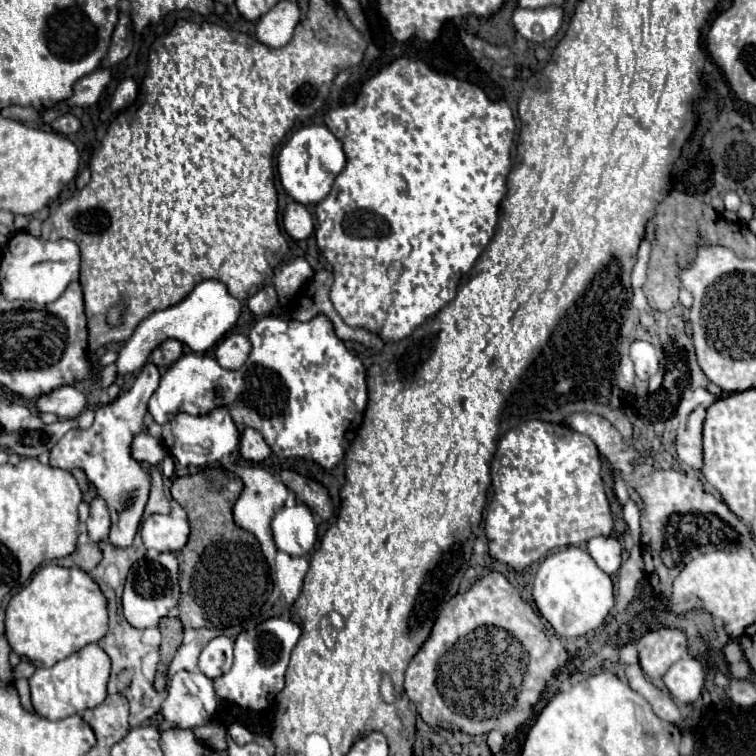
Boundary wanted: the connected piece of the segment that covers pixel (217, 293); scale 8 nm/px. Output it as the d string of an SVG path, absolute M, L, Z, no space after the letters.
M210 279L210 281L198 283L184 301L180 301L178 305L168 307L164 311L152 313L148 319L144 319L136 327L134 335L122 345L122 349L118 353L118 361L116 361L118 373L126 375L126 373L142 369L146 365L152 349L156 349L166 339L178 339L180 343L186 343L194 353L204 353L204 351L212 349L224 337L224 333L236 325L240 311L242 311L242 303L236 297L232 297L220 281Z

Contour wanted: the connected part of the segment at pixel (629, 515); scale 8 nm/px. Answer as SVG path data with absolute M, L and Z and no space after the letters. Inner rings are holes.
M628 499L626 505L624 505L624 519L626 519L626 523L628 523L630 531L632 531L634 543L640 543L640 523L638 523L640 511L638 511L638 507L636 507L636 503L632 499Z

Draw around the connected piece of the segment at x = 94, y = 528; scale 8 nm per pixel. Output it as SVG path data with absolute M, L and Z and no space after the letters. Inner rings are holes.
M96 497L92 503L90 503L90 517L86 521L86 527L88 527L88 535L92 541L106 541L108 539L108 531L110 531L110 513L108 513L108 507L106 503Z

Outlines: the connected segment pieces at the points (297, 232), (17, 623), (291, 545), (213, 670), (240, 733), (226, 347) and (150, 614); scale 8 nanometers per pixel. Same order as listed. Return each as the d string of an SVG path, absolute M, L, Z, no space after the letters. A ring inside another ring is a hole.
M290 201L284 211L284 229L296 241L308 239L314 231L314 219L304 205Z
M44 565L6 607L10 647L36 667L50 667L84 645L98 643L108 631L108 599L98 583L78 567Z
M296 501L292 507L282 507L272 521L274 541L278 551L290 557L306 555L316 543L316 525L312 511Z
M224 635L212 639L200 653L200 661L198 661L200 671L210 679L228 673L228 669L233 664L233 648L234 641Z
M232 723L228 731L230 731L232 739L234 739L238 745L246 745L246 743L252 741L252 733L250 733L244 725L240 725L240 723Z
M228 335L216 345L216 361L224 369L240 369L250 353L250 341L246 335Z
M150 553L142 561L138 561L126 579L124 595L122 595L122 611L128 623L136 629L156 627L162 617L168 615L170 609L178 605L180 587L178 587L178 559L174 553Z

